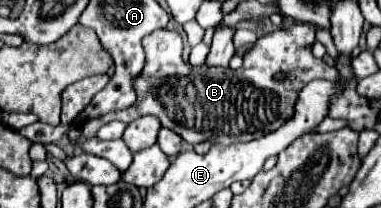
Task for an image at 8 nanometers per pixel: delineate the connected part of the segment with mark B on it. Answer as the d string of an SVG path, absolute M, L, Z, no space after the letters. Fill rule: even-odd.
M302 23L292 25L286 31L272 31L266 37L260 37L256 45L244 55L244 65L238 71L186 65L182 61L180 33L168 29L154 31L142 41L146 51L146 65L136 85L138 101L130 109L108 113L96 121L82 125L82 135L78 141L96 137L98 131L88 131L88 125L98 129L100 125L114 119L132 123L142 115L156 115L162 127L176 131L190 145L202 141L230 145L262 137L278 129L278 125L290 117L294 111L294 101L306 83L312 79L338 79L338 71L334 67L312 55L310 47L314 43L314 31L314 27ZM278 71L286 71L288 77L284 83L272 79L272 75Z

